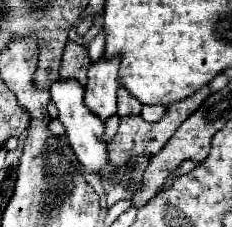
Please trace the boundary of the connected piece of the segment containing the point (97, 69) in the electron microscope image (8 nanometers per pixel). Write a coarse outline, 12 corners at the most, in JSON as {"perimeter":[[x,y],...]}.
{"perimeter":[[117,60],[89,68],[85,106],[107,120],[117,112]]}

